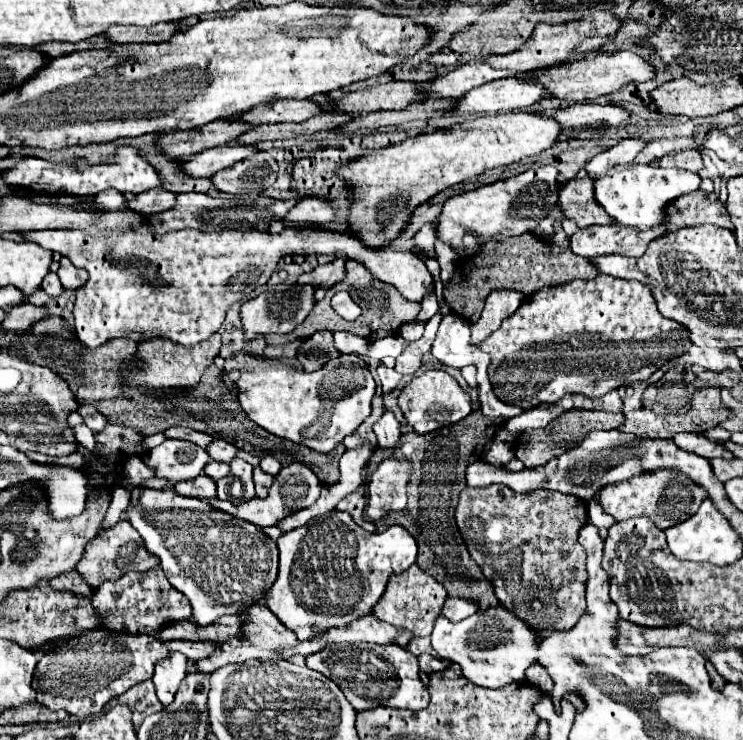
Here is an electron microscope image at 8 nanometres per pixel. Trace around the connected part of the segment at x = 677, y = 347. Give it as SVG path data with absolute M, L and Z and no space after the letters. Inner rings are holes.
M597 275L591 281L573 279L559 287L543 287L543 291L525 297L521 307L501 323L499 331L491 333L483 343L479 343L479 349L491 355L489 381L493 385L495 395L501 401L517 405L521 409L531 409L539 403L555 403L565 393L601 397L623 383L645 381L655 369L687 353L689 347L691 341L687 329L681 323L669 321L667 317L659 315L655 297L651 295L651 289L647 285L639 281L615 279L611 275ZM521 351L529 351L529 359L535 361L533 367L529 361L527 365L519 365L515 361L515 355Z

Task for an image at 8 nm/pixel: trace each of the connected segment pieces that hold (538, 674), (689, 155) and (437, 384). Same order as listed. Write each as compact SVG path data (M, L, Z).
M533 663L533 665L527 669L527 679L529 679L535 687L539 687L541 691L551 693L553 679L551 679L551 675L547 675L547 671L543 669L541 663Z
M696 149L665 155L659 165L661 167L681 167L689 171L700 171L704 167L701 154Z
M427 371L421 377L415 377L409 385L403 387L397 397L397 403L415 433L431 433L439 427L453 425L473 411L471 397L459 387L459 383L451 375L443 371Z

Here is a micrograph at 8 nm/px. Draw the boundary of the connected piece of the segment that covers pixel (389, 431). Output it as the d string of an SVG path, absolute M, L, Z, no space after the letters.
M385 409L383 417L375 423L373 431L375 431L375 435L377 435L379 447L383 447L383 449L395 449L395 447L399 445L399 437L401 437L399 421L393 417L391 411Z

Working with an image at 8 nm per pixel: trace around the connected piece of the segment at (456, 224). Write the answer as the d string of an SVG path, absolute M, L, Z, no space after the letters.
M545 165L539 169L529 169L521 175L515 175L505 181L495 181L491 185L483 185L479 189L449 197L443 203L443 211L439 215L437 237L451 245L453 251L461 249L461 237L465 231L483 237L481 241L505 239L511 235L521 235L533 231L539 221L543 221L551 207L555 207L559 199L559 171L553 165Z

